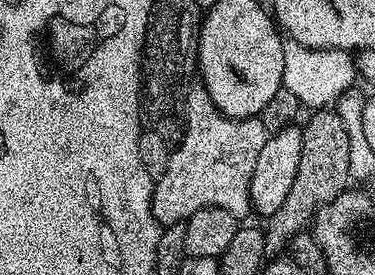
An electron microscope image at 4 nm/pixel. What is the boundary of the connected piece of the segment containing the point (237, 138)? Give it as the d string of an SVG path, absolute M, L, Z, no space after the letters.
M190 85L185 98L185 133L170 150L166 174L156 178L153 187L153 215L157 225L164 228L176 222L186 223L193 213L212 206L245 220L251 214L251 176L266 137L260 117L228 118L215 108L204 86Z

